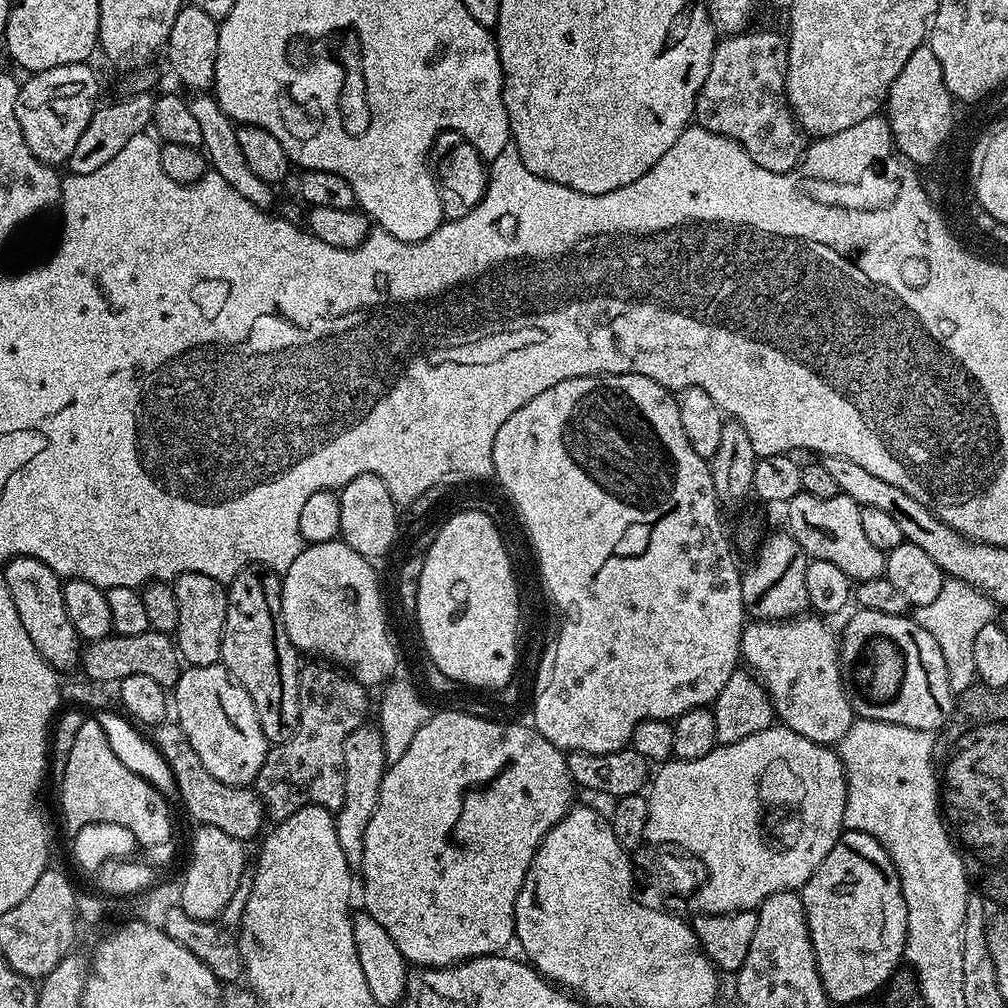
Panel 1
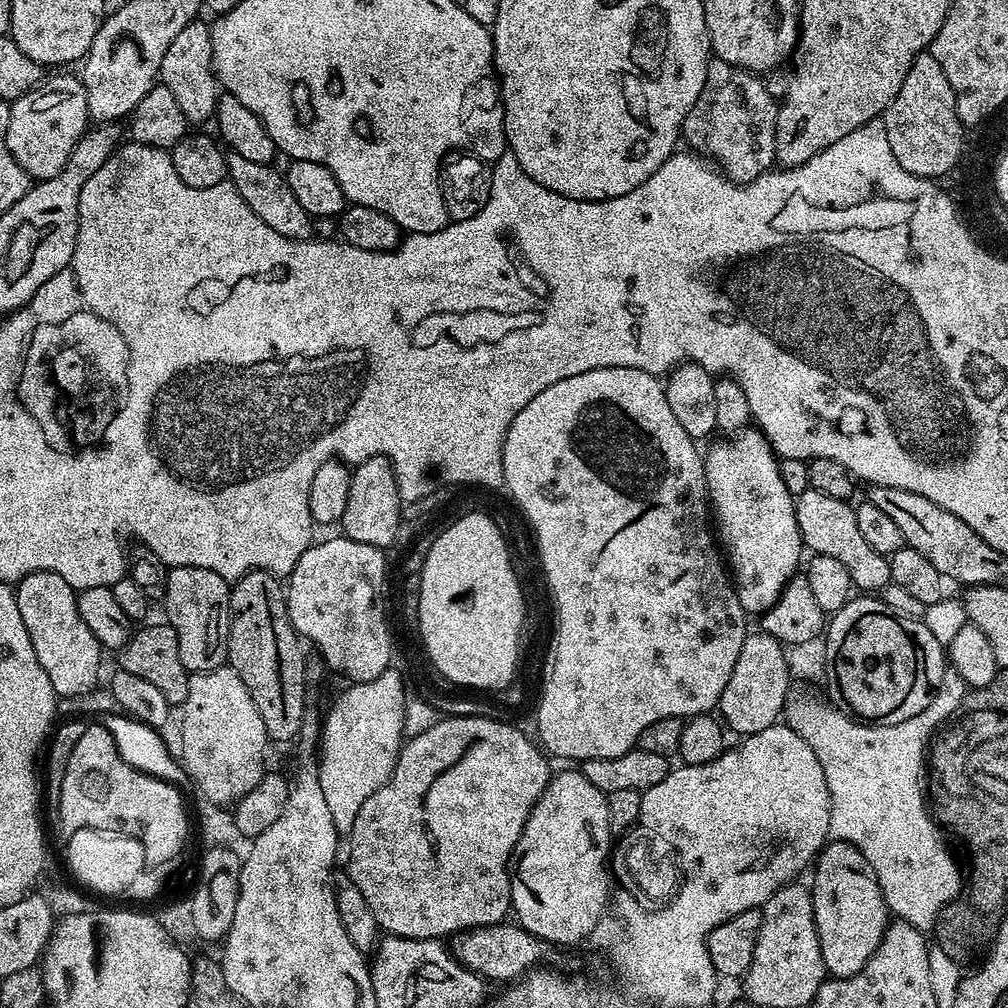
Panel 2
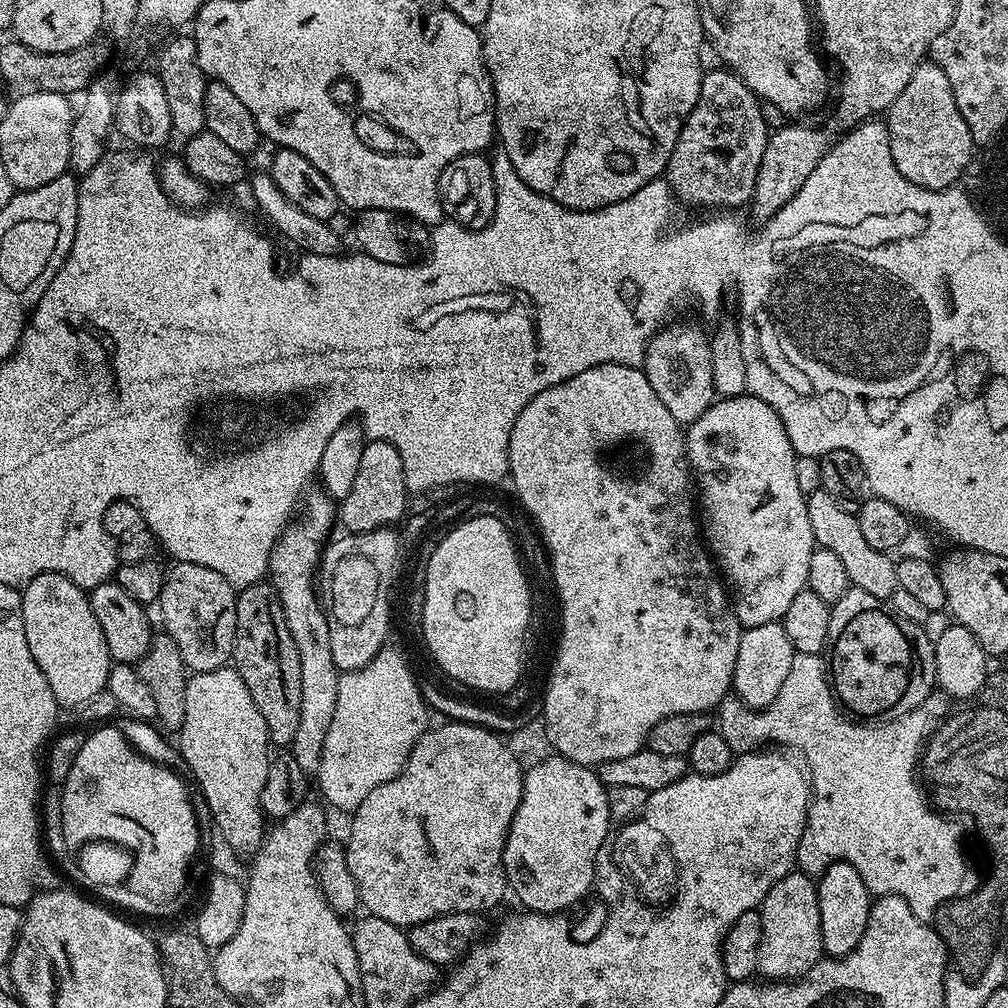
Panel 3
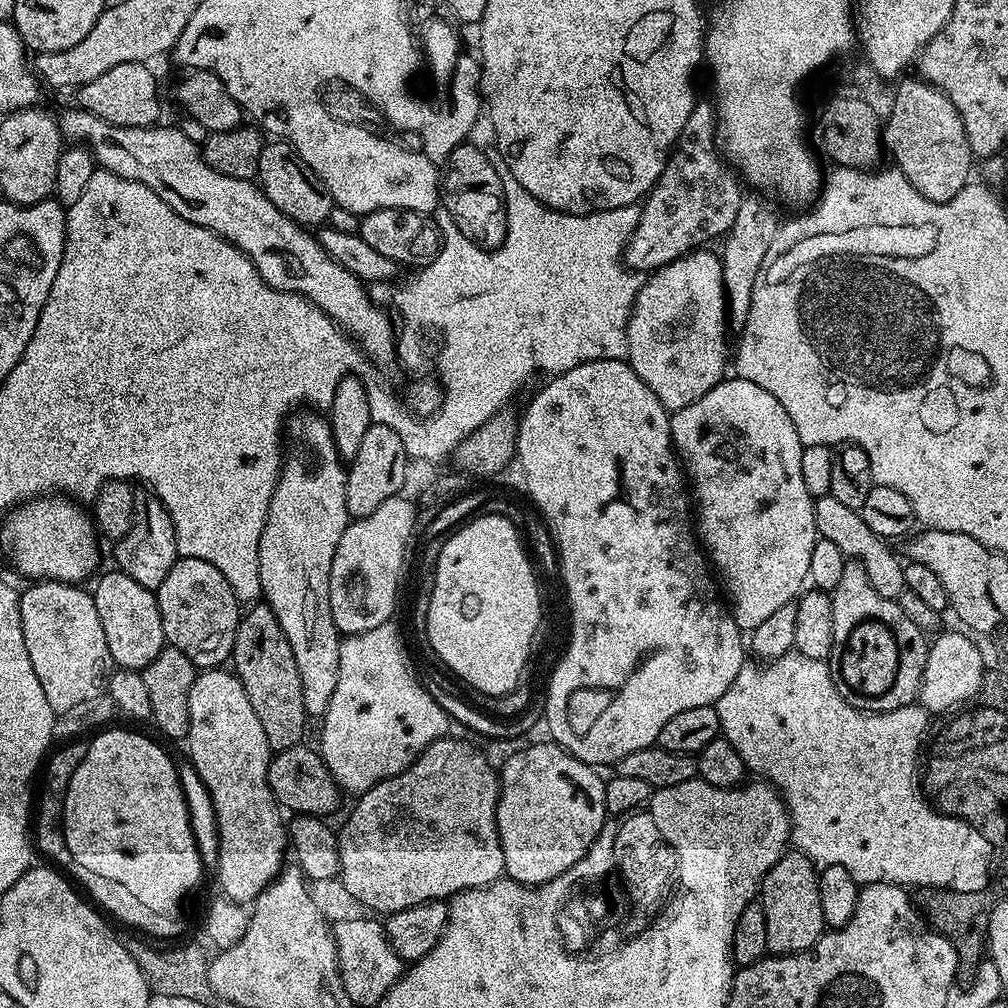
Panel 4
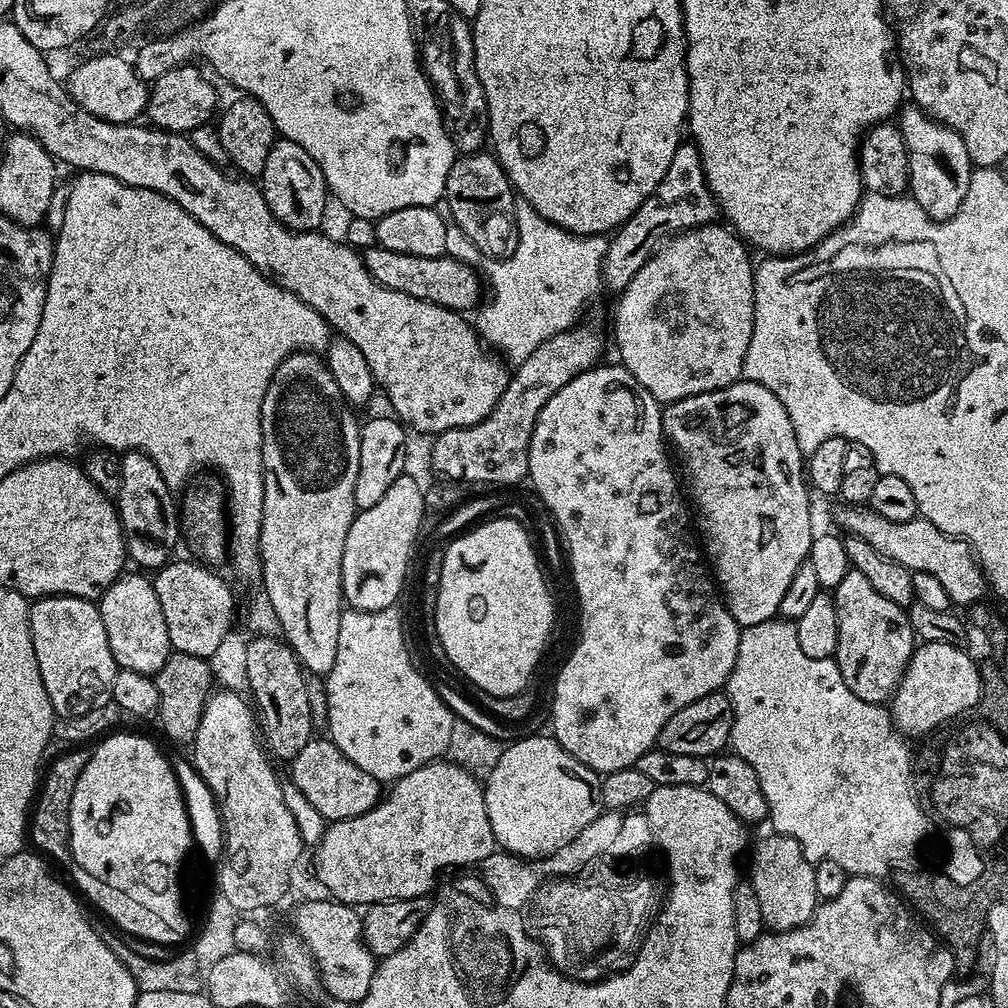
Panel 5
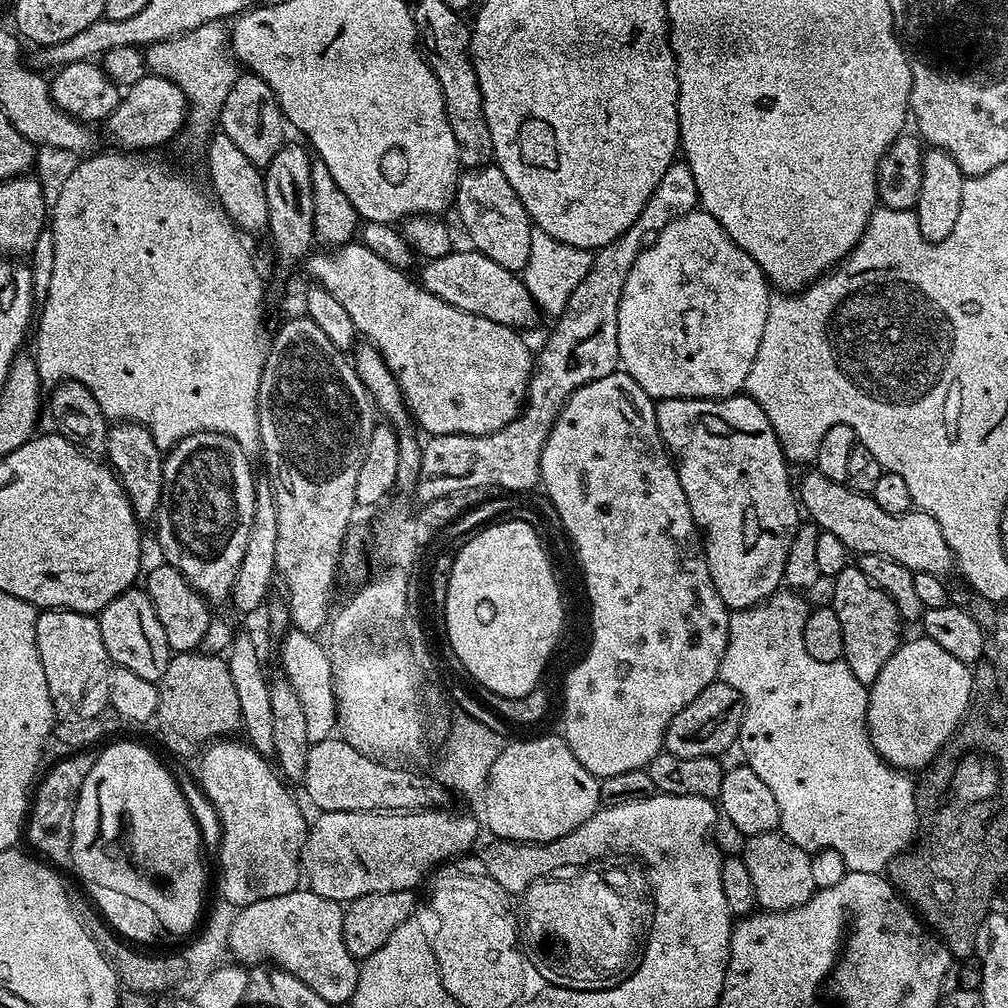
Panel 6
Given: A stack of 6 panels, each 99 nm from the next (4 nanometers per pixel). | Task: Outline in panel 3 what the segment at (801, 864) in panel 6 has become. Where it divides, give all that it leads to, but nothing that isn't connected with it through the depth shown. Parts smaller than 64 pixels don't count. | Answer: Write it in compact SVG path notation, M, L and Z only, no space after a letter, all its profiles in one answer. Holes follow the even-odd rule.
M799 870L786 874L774 886L758 909L762 918L762 942L758 950L757 973L768 982L791 982L806 974L825 955L822 922L818 914L817 881Z

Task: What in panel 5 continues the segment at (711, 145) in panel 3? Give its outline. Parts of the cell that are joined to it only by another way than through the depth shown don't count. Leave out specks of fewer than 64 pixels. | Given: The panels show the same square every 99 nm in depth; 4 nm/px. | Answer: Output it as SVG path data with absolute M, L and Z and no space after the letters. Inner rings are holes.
M681 142L678 150L674 150L674 158L670 158L670 166L662 182L658 182L654 194L650 194L650 198L638 206L635 214L611 233L608 249L600 264L600 275L607 291L609 288L613 294L623 292L630 278L634 278L634 274L646 266L646 262L665 240L678 232L689 232L692 228L713 223L717 216L718 205L706 182L700 149L695 143Z

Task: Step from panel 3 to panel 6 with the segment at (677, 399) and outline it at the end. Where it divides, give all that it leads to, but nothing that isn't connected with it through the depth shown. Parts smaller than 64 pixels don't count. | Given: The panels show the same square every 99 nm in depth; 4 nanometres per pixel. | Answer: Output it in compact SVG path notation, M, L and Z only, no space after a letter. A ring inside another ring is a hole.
M693 210L684 216L674 218L656 236L654 243L643 248L634 258L634 266L626 274L626 282L622 286L622 298L618 302L618 354L623 371L646 390L653 401L669 400L682 396L686 400L722 400L726 396L735 396L743 389L746 374L750 374L750 366L754 366L754 354L758 354L758 346L762 342L762 330L766 330L766 314L770 299L770 285L764 271L746 254L746 250L731 240L722 230L722 226L709 212Z

